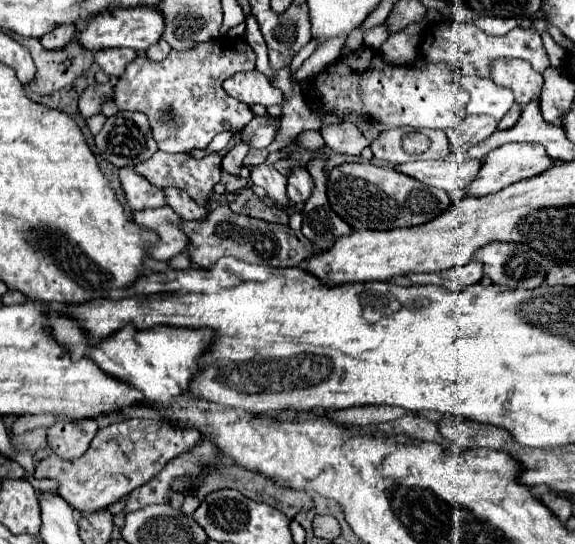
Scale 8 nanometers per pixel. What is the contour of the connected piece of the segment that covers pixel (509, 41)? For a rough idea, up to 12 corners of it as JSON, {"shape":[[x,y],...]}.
{"shape":[[457,21],[430,24],[421,55],[459,77],[489,77],[499,57],[551,67],[541,35],[503,37]]}

